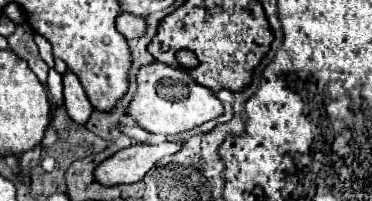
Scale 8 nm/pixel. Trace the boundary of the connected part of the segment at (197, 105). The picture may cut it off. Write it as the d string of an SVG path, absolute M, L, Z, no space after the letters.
M161 62L145 64L137 72L137 92L127 108L127 114L147 132L155 134L179 134L191 130L207 120L223 114L223 104L215 94L197 84L183 68L173 68Z

